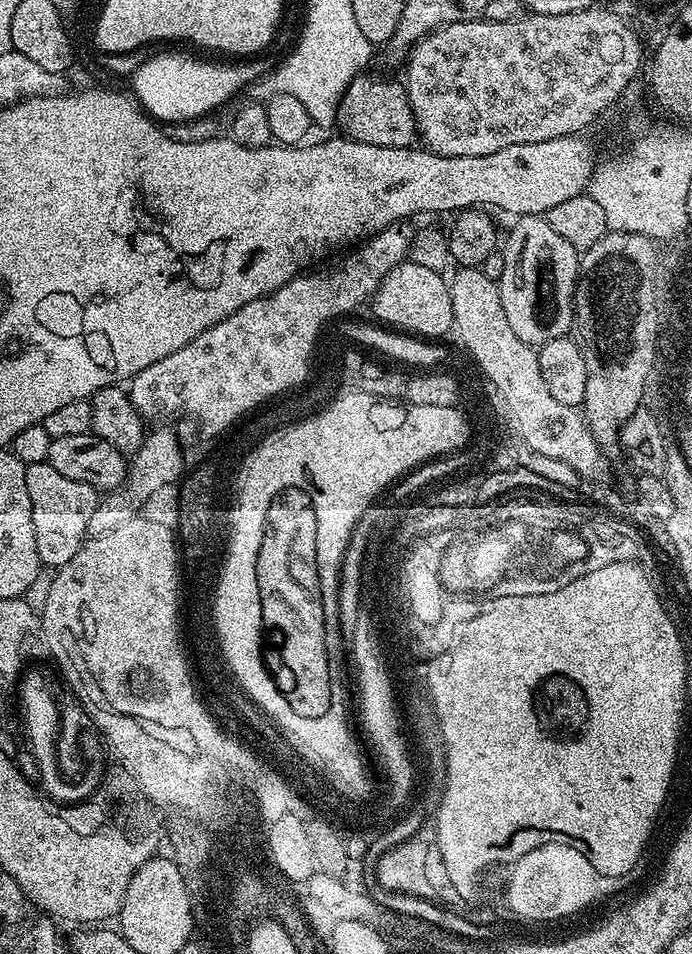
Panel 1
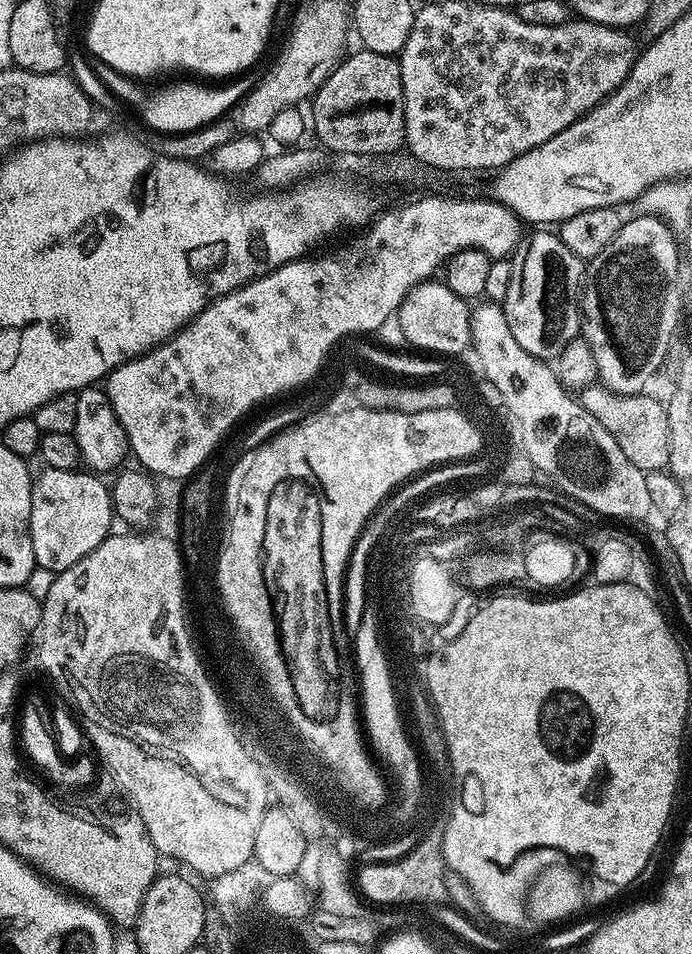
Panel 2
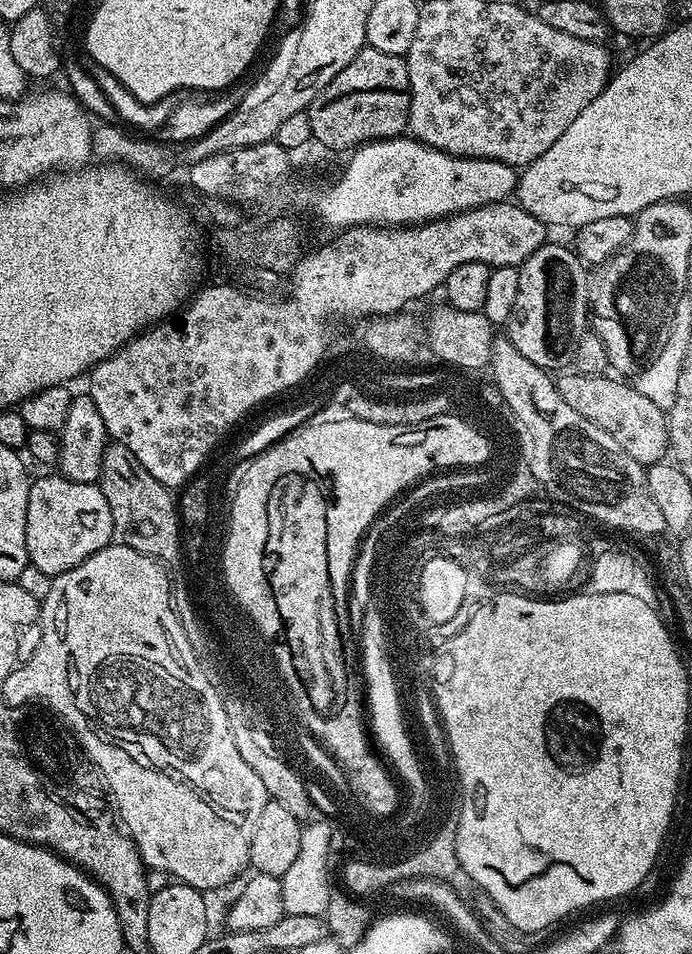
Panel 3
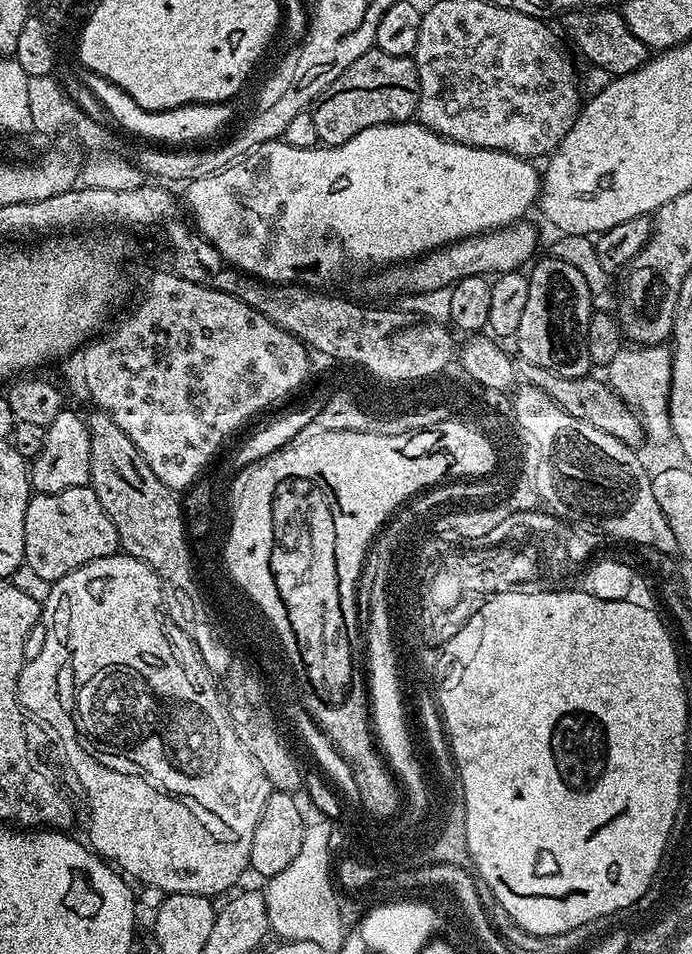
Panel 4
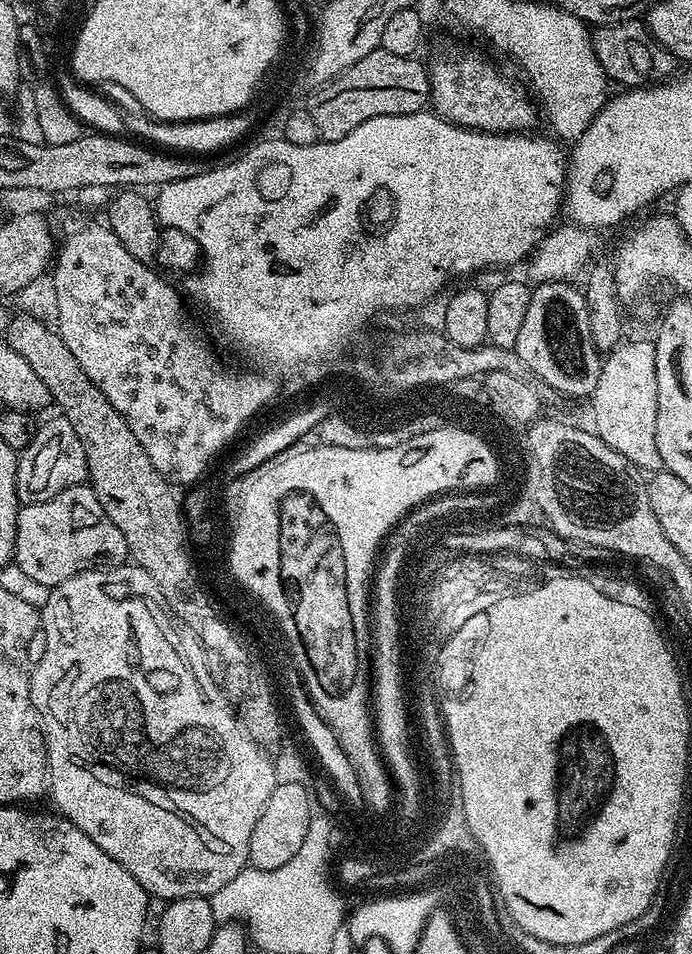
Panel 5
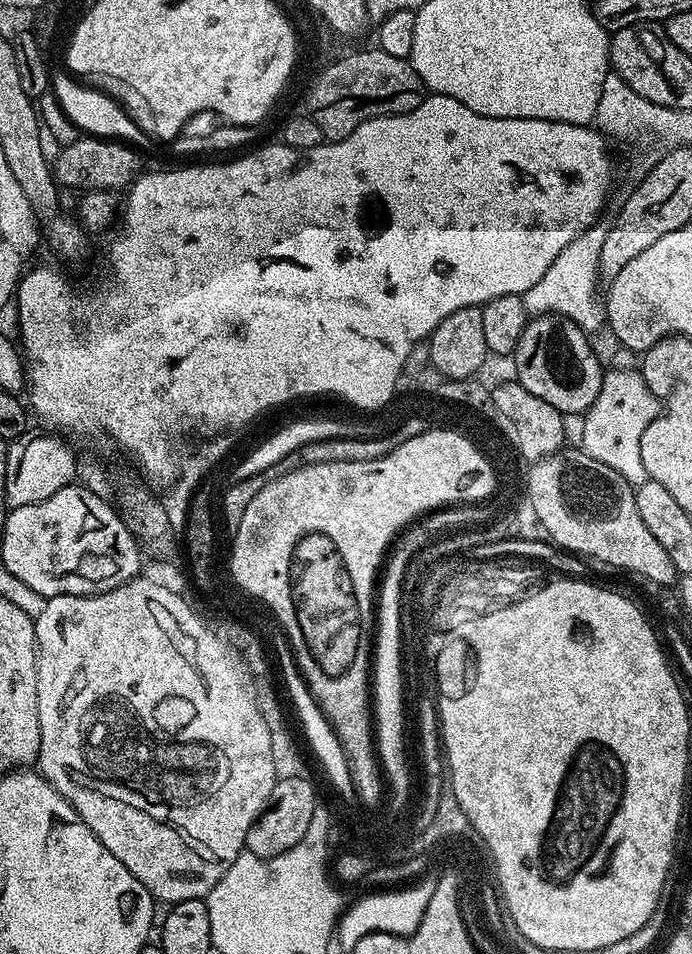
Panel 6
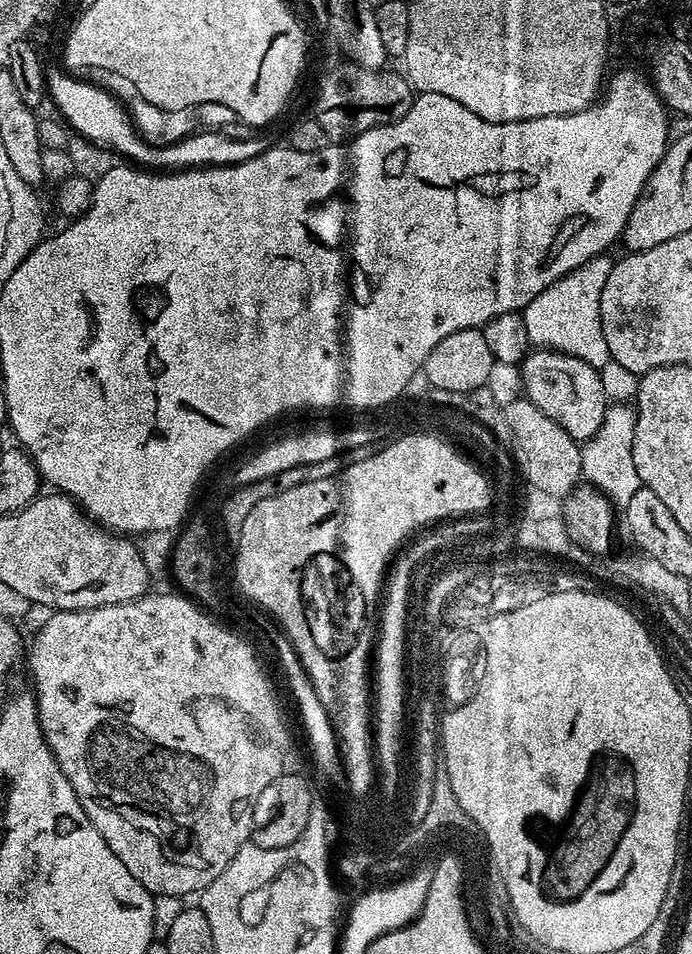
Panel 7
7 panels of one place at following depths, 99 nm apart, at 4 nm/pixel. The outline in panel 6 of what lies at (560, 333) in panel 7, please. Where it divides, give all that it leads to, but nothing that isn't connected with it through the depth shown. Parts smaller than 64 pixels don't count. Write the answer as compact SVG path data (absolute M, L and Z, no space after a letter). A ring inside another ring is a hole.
M598 222L582 233L574 242L570 242L553 265L546 270L540 282L536 286L530 286L530 290L521 296L526 311L531 315L561 315L572 320L581 329L589 334L602 328L606 322L606 314L603 305L598 299L596 292L599 282L598 259L601 257L603 243L606 242L606 234L609 227Z

